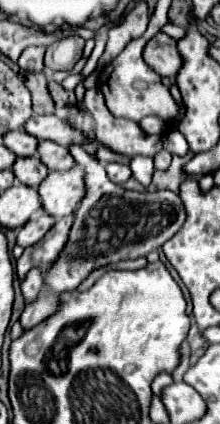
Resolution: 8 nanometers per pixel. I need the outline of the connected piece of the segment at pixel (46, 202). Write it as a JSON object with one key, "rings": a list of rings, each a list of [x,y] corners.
{"rings":[[[73,166],[67,172],[49,172],[37,188],[43,210],[55,220],[69,216],[81,204],[85,186],[81,184],[81,168]]]}

